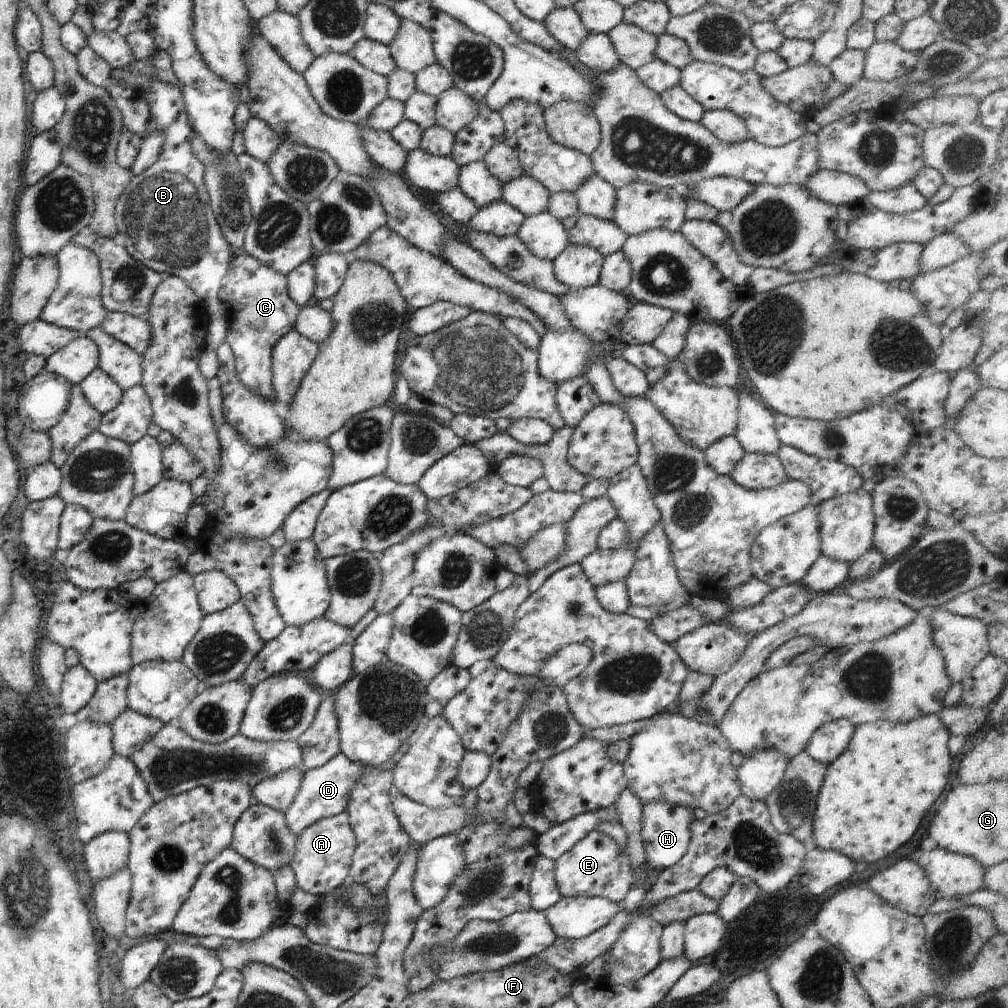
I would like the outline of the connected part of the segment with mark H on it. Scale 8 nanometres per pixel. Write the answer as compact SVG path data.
M650 800L642 808L642 839L645 847L642 851L645 854L644 861L652 868L663 870L680 862L688 851L690 843L690 824L694 820L692 808L688 806L674 806L668 802L656 802Z

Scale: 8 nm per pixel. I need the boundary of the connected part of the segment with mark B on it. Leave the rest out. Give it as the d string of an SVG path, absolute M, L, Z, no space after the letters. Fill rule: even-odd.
M154 80L154 90L147 93L145 101L149 105L149 123L156 130L164 132L164 144L162 153L158 160L144 170L140 175L136 175L128 188L124 190L122 196L116 200L115 218L116 238L113 242L122 246L133 258L142 262L147 268L154 270L165 276L178 277L186 282L192 292L205 303L207 315L209 316L206 346L202 348L199 370L206 379L215 378L218 373L217 350L226 339L227 316L225 305L220 301L220 288L224 286L230 270L230 262L235 252L226 244L226 240L220 234L220 226L216 222L216 214L212 213L207 187L204 176L206 166L200 162L194 152L192 152L192 142L196 138L195 132L188 126L188 114L186 114L185 103L181 88L172 86L162 80Z

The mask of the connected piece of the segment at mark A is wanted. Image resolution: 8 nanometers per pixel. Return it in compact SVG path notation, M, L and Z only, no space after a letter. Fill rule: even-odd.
M345 812L311 824L297 836L295 851L288 864L295 874L297 886L304 892L319 897L329 895L334 889L349 881L355 848L355 834Z

